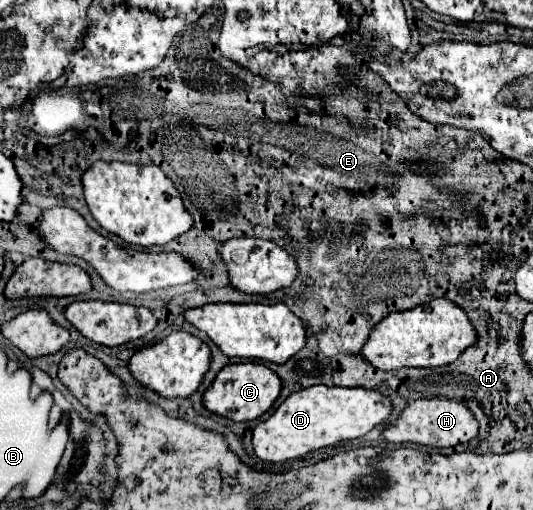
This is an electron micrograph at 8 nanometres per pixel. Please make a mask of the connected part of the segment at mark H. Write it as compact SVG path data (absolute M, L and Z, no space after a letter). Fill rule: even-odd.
M418 399L406 405L402 415L396 419L396 425L384 429L384 437L396 439L396 443L418 443L434 449L452 449L460 443L468 443L478 435L478 421L466 403L452 399Z

